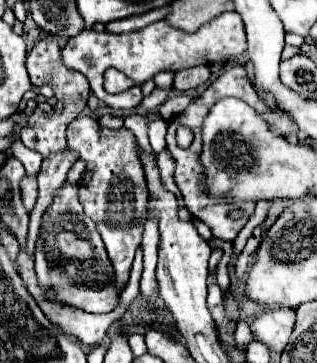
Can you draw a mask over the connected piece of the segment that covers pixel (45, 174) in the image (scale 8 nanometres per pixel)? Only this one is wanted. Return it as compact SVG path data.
M64 150L56 156L50 156L48 160L42 162L42 170L38 174L38 188L40 188L40 196L36 202L36 208L30 216L30 226L28 226L28 238L26 238L26 252L32 256L34 254L34 244L42 226L42 216L48 210L48 206L54 200L56 190L60 188L60 184L64 184L66 180L66 172L68 168L76 162L76 154L70 150Z

